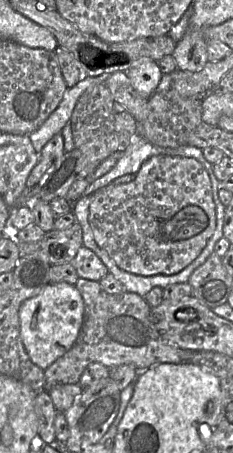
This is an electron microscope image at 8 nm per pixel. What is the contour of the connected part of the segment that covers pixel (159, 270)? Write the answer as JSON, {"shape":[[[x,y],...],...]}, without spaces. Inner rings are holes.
{"shape":[[[154,155],[128,183],[110,183],[92,194],[89,224],[98,246],[123,270],[142,276],[174,275],[193,262],[216,229],[216,208],[205,167],[195,158]]]}

